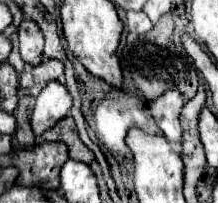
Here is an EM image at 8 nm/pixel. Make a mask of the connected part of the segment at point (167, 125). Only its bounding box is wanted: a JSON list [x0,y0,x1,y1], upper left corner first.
[151,91,185,143]

